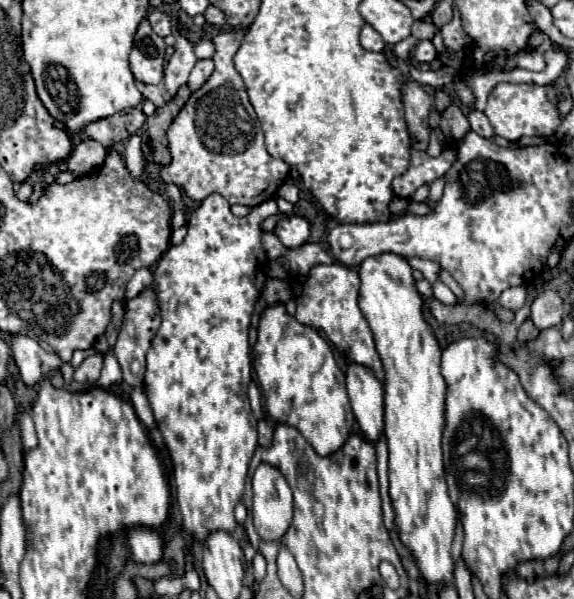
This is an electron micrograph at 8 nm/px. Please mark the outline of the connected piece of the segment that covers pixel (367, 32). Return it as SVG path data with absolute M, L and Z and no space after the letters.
M366 24L360 32L360 44L364 50L370 50L370 52L382 52L384 50L384 40L380 38L380 34L370 26Z

